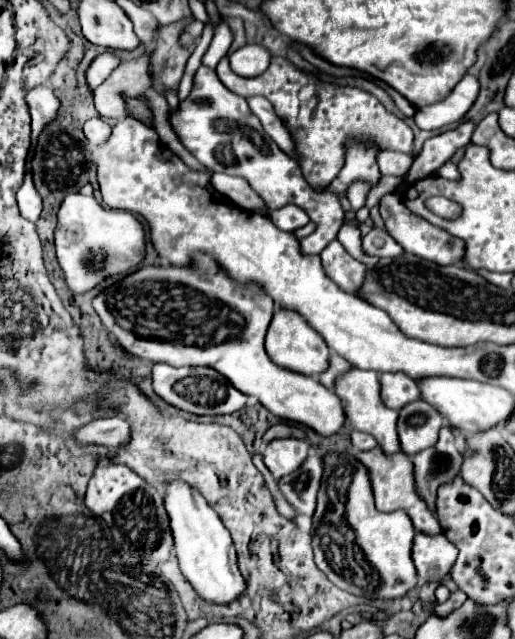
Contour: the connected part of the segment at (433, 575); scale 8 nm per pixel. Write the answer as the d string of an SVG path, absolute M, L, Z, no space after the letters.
M416 532L412 546L412 560L420 580L440 582L450 572L450 566L454 566L456 556L458 556L456 546L444 534L432 536Z

